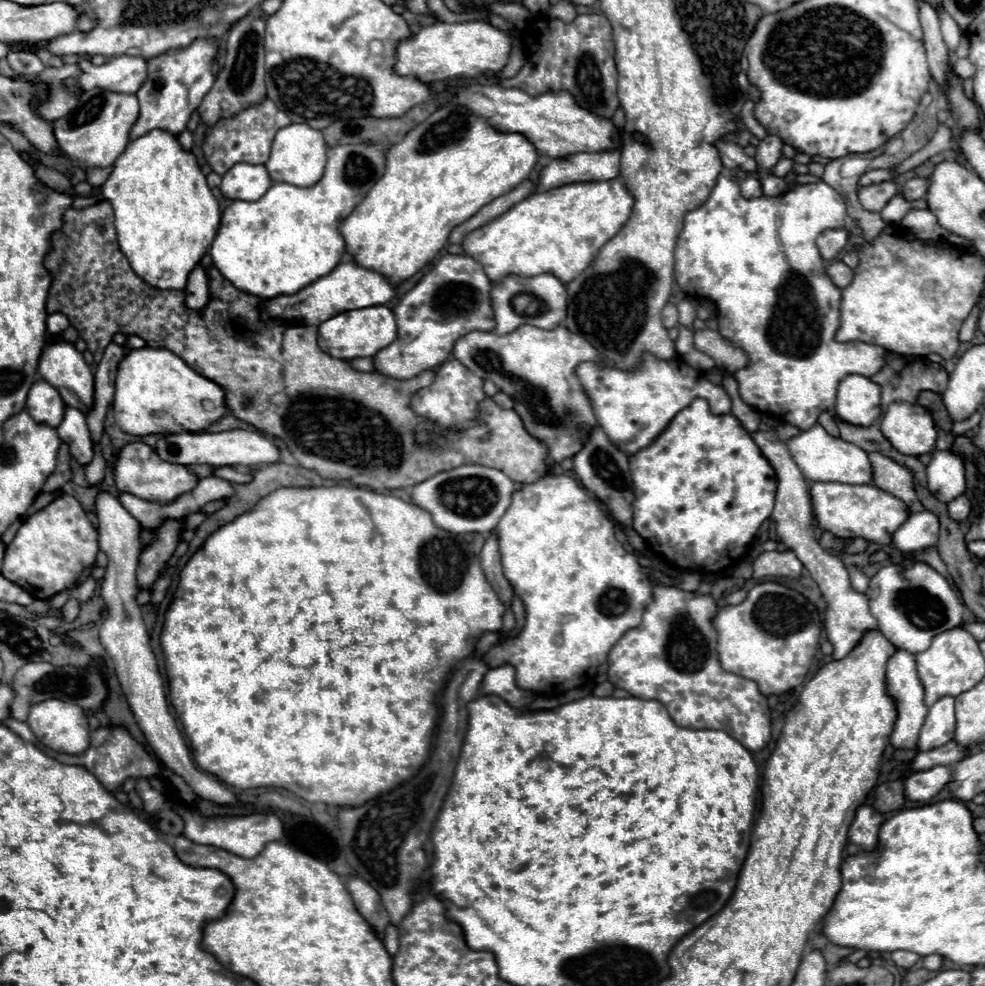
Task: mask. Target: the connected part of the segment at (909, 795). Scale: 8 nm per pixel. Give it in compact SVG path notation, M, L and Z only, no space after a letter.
M932 767L928 771L918 771L912 773L904 779L904 797L908 801L916 801L916 803L926 803L932 797L936 797L944 785L952 779L948 767Z

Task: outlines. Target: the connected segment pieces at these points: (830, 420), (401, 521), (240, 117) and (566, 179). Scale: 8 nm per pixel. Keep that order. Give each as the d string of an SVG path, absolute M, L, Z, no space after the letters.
M824 411L822 415L820 415L820 419L818 419L818 423L832 435L832 437L840 437L840 429L838 429L838 425L836 425L836 421L834 421L834 417L828 413L828 411Z
M354 485L276 489L276 493L258 501L256 509L242 513L236 521L224 525L224 529L216 529L180 571L180 581L164 615L160 635L170 703L182 721L200 769L216 775L226 785L238 789L282 787L310 803L320 801L338 807L364 805L372 797L388 793L402 781L414 777L422 767L438 717L436 691L444 687L452 667L472 655L482 633L502 627L504 611L506 607L488 585L480 559L470 545L462 537L434 525L430 513L418 505Z
M264 97L264 101L250 105L248 109L240 111L236 117L220 119L206 131L202 153L208 165L218 173L224 175L236 163L266 163L270 157L270 145L278 129L290 125L290 117L276 107L274 101Z
M602 151L602 153L576 153L564 159L552 159L538 173L536 191L554 189L556 185L568 185L578 181L608 181L620 175L620 151Z

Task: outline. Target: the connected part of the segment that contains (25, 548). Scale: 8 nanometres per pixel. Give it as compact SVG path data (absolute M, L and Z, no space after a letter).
M72 495L56 497L48 507L30 515L6 547L2 575L26 589L34 599L50 599L64 589L76 587L80 573L94 565L98 531Z

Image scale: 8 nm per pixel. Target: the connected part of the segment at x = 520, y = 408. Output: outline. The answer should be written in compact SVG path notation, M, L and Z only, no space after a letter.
M520 325L520 329L508 335L470 331L456 341L452 355L478 377L494 381L514 399L514 411L522 417L528 433L548 445L548 467L566 457L574 457L586 443L590 429L596 427L590 399L584 393L574 367L582 361L602 361L604 357L584 337L570 333L564 325L558 325L556 329Z

